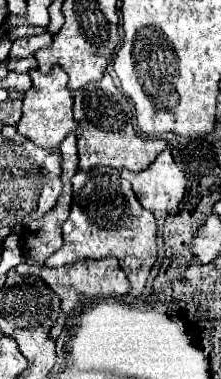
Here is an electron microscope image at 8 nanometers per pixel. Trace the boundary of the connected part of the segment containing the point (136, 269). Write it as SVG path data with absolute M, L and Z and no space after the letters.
M93 168L73 176L71 214L63 224L63 248L45 260L45 266L57 268L75 260L101 260L115 256L131 282L129 296L137 298L145 290L147 276L157 262L157 222L133 194L129 180L113 168Z

